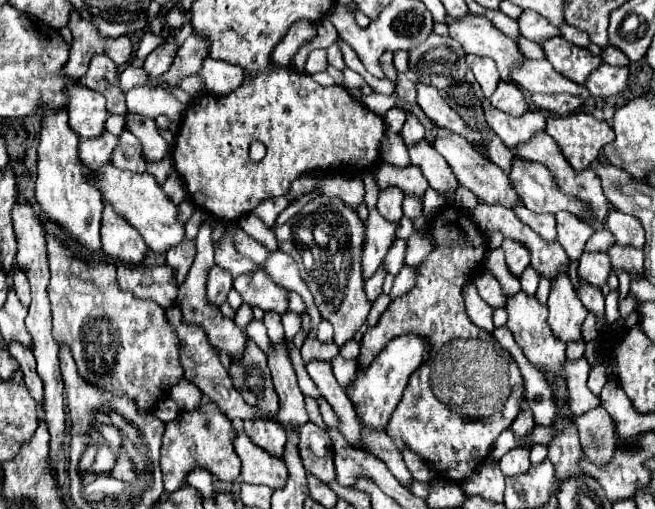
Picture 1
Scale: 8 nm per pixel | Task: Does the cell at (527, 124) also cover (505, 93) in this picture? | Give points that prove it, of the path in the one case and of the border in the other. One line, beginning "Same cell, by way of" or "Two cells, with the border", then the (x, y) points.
Two cells, with the border (488, 105), (496, 107), (513, 117), (527, 114), (532, 108)

